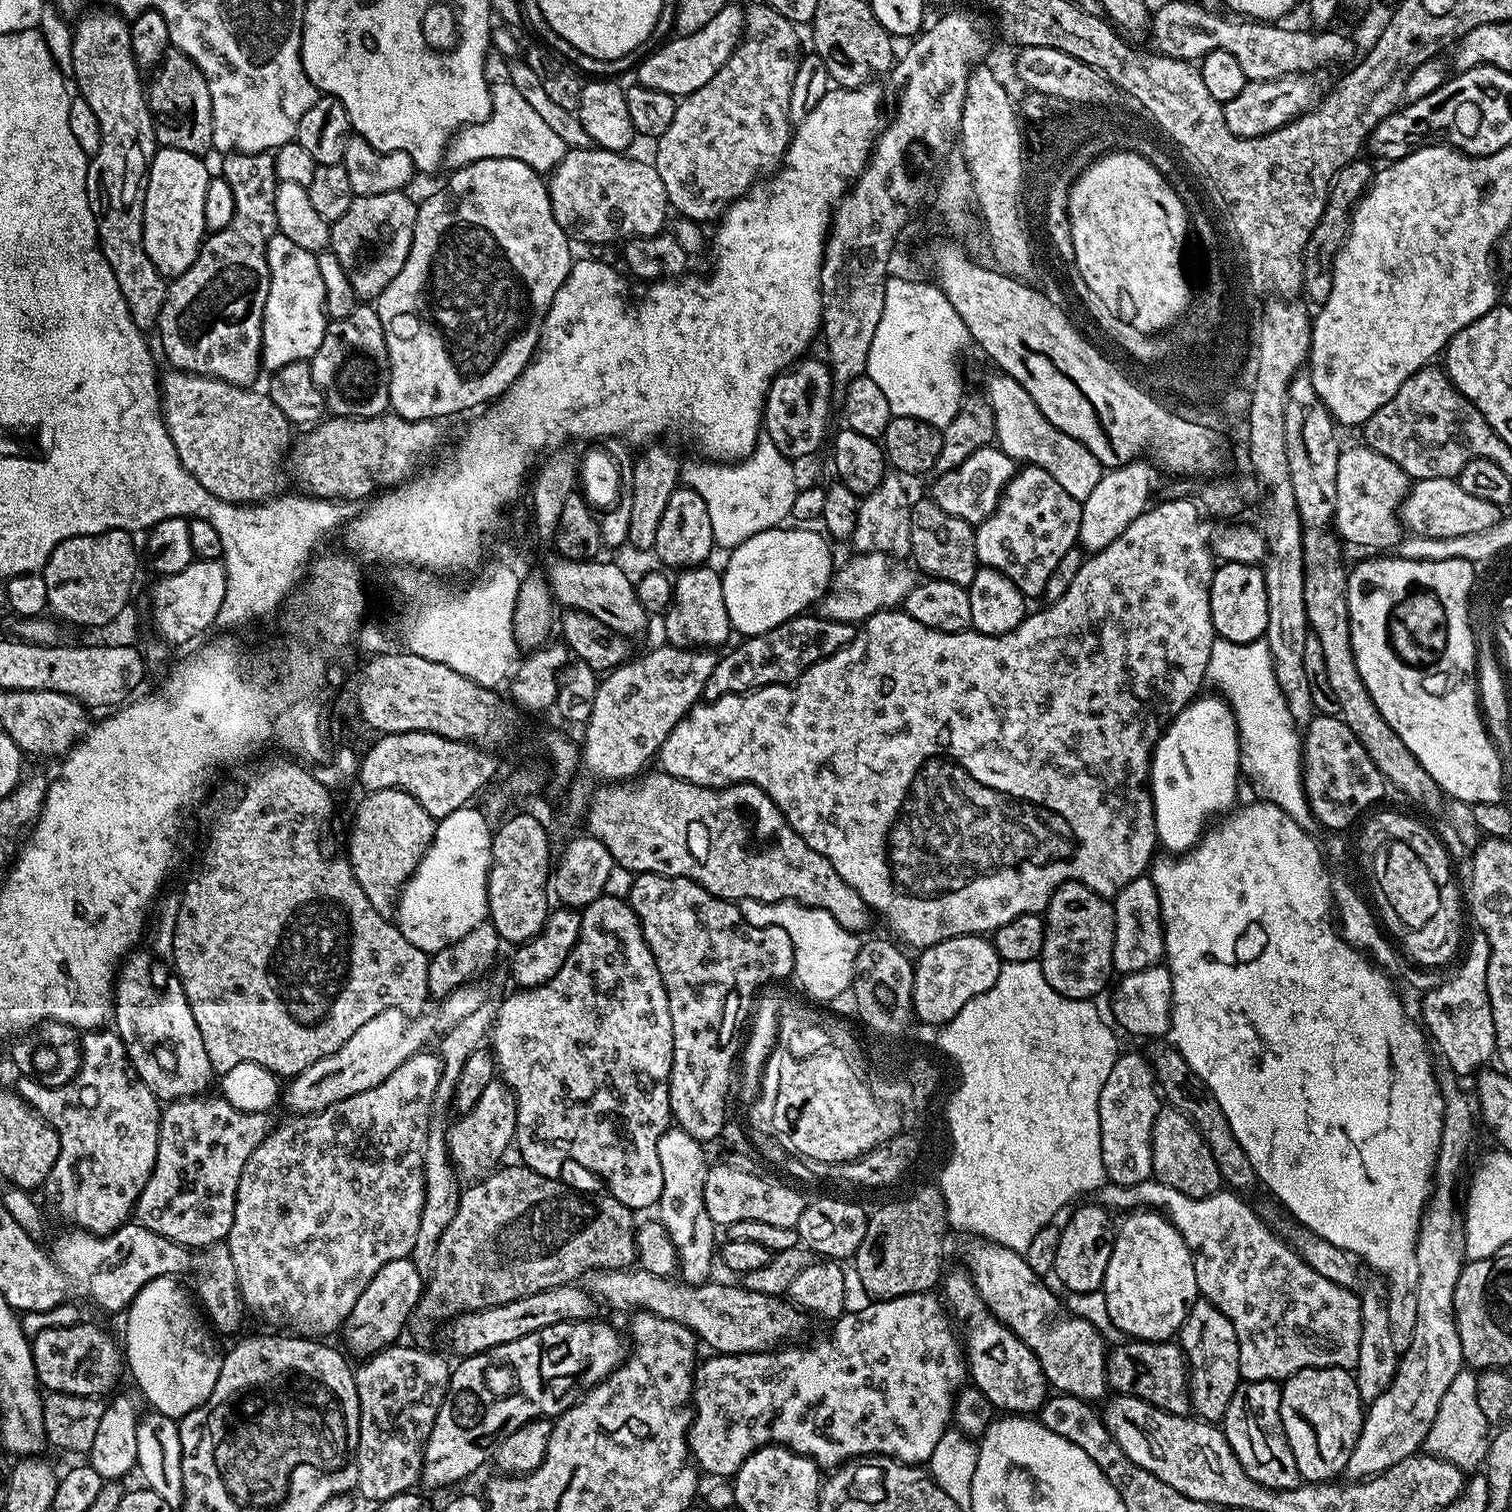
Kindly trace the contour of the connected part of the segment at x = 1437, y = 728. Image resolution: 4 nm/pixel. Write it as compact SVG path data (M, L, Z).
M1376 554L1373 560L1364 560L1361 564L1351 565L1348 572L1348 613L1350 614L1350 634L1354 658L1358 662L1358 674L1362 674L1362 682L1366 682L1366 690L1370 690L1370 698L1374 698L1374 706L1378 706L1378 714L1386 718L1390 730L1402 738L1406 750L1414 754L1420 764L1424 776L1434 778L1441 793L1445 797L1453 796L1461 800L1465 806L1481 804L1482 802L1501 802L1504 792L1504 764L1500 761L1498 748L1488 735L1488 730L1482 729L1476 720L1476 702L1470 698L1470 641L1467 639L1467 629L1462 619L1464 615L1465 592L1470 582L1466 564L1459 564L1456 559L1449 564L1422 564L1419 560L1407 560L1395 554Z

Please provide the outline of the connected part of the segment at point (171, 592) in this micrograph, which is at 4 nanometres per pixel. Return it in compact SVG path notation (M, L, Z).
M193 559L186 570L173 576L161 576L152 592L152 612L156 615L159 639L169 645L188 644L208 627L216 624L216 615L226 598L226 574L220 560Z

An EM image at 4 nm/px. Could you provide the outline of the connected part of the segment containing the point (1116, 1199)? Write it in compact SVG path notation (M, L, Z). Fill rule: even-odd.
M1153 1178L1141 1184L1126 1186L1125 1188L1121 1184L1105 1182L1098 1189L1098 1200L1105 1208L1116 1214L1124 1214L1129 1210L1155 1210L1167 1216L1170 1223L1180 1231L1192 1255L1194 1278L1198 1282L1200 1296L1211 1302L1218 1310L1222 1310L1222 1314L1226 1314L1226 1318L1230 1318L1230 1326L1234 1326L1234 1334L1238 1342L1238 1366L1240 1367L1240 1375L1244 1380L1274 1380L1283 1382L1289 1376L1293 1376L1295 1372L1300 1372L1304 1368L1355 1369L1358 1362L1358 1342L1362 1338L1362 1314L1360 1313L1359 1295L1351 1288L1343 1288L1334 1282L1330 1282L1330 1278L1322 1278L1322 1274L1318 1274L1318 1270L1314 1270L1291 1246L1285 1244L1265 1221L1264 1225L1256 1217L1255 1210L1244 1201L1247 1199L1243 1195L1231 1190L1221 1190L1206 1198L1190 1198L1186 1194L1182 1194L1182 1190L1174 1190L1174 1186L1166 1186L1162 1181Z

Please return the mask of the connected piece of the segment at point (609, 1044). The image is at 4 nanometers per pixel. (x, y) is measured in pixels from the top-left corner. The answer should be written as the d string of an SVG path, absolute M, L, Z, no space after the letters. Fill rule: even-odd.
M602 895L594 902L587 904L580 912L580 941L574 946L574 950L570 950L570 958L566 958L566 962L562 962L562 970L558 970L558 974L554 974L554 978L550 982L546 982L537 988L525 988L523 990L513 991L513 996L508 996L504 1001L499 1001L496 1012L496 1022L492 1025L490 1033L490 1051L495 1059L498 1069L499 1079L503 1080L512 1089L517 1100L517 1128L516 1137L514 1139L515 1147L520 1147L519 1159L524 1167L534 1170L543 1176L559 1177L560 1160L573 1160L580 1168L585 1168L588 1172L593 1172L596 1176L601 1176L608 1183L607 1191L614 1198L618 1198L618 1202L622 1202L627 1208L639 1210L639 1208L648 1208L659 1205L660 1195L662 1194L662 1165L658 1162L658 1140L673 1123L672 1107L670 1106L670 1094L668 1093L668 1075L672 1069L672 1055L674 1054L674 1034L672 1033L672 1019L670 1018L670 1002L666 998L666 986L662 982L662 974L658 974L658 966L654 962L654 954L650 954L650 946L646 942L646 938L642 934L642 926L640 920L634 914L631 904L627 899L619 900L616 897Z

